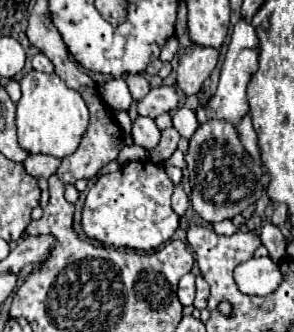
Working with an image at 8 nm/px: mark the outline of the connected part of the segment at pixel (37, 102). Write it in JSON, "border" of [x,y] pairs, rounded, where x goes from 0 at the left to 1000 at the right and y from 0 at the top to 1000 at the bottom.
{"border":[[[105,214],[71,238],[71,280],[58,310],[65,437],[99,461],[153,461],[201,479],[241,467],[303,370],[303,334],[282,292],[235,268],[187,220],[139,214]]]}

